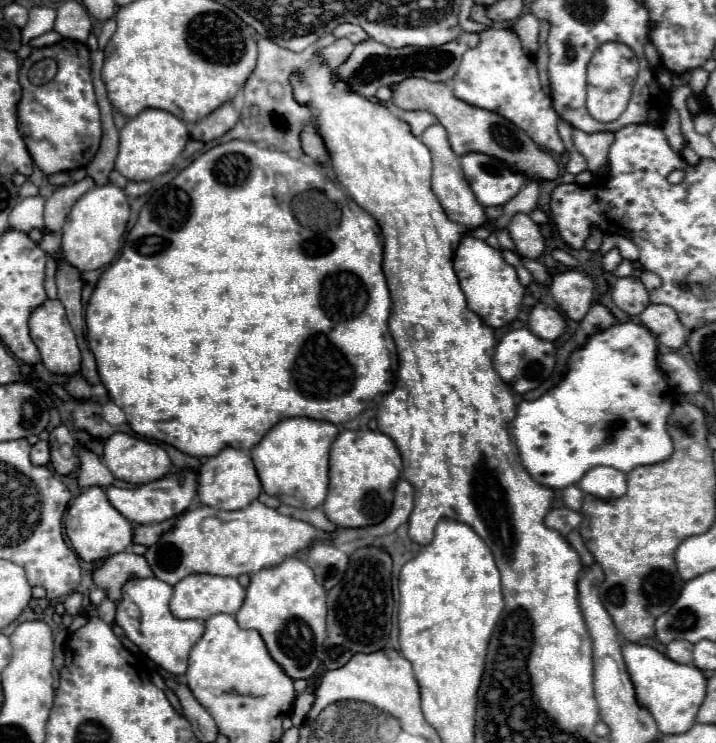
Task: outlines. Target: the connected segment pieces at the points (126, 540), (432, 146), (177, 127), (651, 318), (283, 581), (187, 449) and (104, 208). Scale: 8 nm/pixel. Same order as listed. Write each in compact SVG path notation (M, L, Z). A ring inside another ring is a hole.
M88 487L84 489L68 507L66 519L64 519L66 535L76 549L76 553L84 561L104 561L114 553L126 551L132 543L132 523L112 507L102 487Z
M440 123L430 125L420 135L420 139L432 153L432 191L440 199L446 215L452 221L456 221L460 225L466 225L466 227L480 227L480 225L484 225L486 223L484 207L476 201L476 197L472 195L472 189L468 187L468 181L464 179L464 173L462 173L462 167L460 167L460 157L452 151L452 147L448 143L446 129Z
M144 109L140 115L132 117L120 131L116 169L130 181L150 181L172 169L174 161L184 151L188 139L190 131L182 119L162 109Z
M648 305L642 313L640 313L642 323L656 335L656 339L670 347L670 349L682 349L686 343L686 335L688 329L680 323L676 311L672 311L672 307L666 305Z
M286 557L280 565L254 573L246 591L244 605L236 613L240 627L256 629L262 635L270 655L284 667L284 671L288 671L292 679L310 679L322 663L322 643L326 639L326 591L316 583L312 569L298 557Z
M250 141L216 145L192 161L168 185L152 193L148 203L140 209L136 225L128 231L120 257L102 273L86 307L88 345L94 353L98 375L110 399L126 413L132 431L146 439L174 445L182 453L194 457L212 457L224 447L238 445L242 451L250 451L270 427L288 417L310 417L336 425L346 423L358 417L366 403L378 393L392 391L396 381L390 359L394 345L388 333L392 301L382 273L382 251L384 241L376 219L352 203L342 187L324 179L316 167L288 157L288 153L258 147Z
M106 183L86 191L70 209L66 223L62 227L62 251L68 263L72 263L80 271L92 271L112 263L118 255L120 241L128 225L128 217L130 205L128 197L124 195L124 189Z

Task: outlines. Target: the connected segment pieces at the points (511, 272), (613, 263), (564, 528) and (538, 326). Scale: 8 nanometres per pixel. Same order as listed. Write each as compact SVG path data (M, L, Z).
M464 237L460 241L460 247L454 255L454 271L460 279L460 287L466 295L468 307L476 311L484 323L490 327L498 329L502 325L508 325L510 321L516 319L522 299L524 299L524 287L518 281L518 273L512 265L508 265L500 251L490 247L486 241L476 239L476 237Z
M610 249L610 251L604 255L604 261L602 261L602 263L604 263L604 269L606 269L606 271L614 271L620 261L622 261L620 251L618 251L618 249Z
M560 507L560 509L550 509L544 517L544 525L558 531L562 537L566 537L572 529L576 529L582 521L582 515L568 509L568 507Z
M536 303L530 311L528 317L528 327L534 335L538 335L540 339L546 341L554 341L558 339L564 329L566 329L566 319L562 317L560 311L544 305L544 303Z

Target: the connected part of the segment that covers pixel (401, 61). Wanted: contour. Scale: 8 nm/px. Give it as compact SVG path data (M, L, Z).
M462 33L452 43L446 43L444 47L436 47L436 49L422 49L422 47L390 49L384 47L382 43L376 43L374 39L368 39L356 45L350 59L338 69L336 79L348 81L350 87L354 91L360 91L360 95L364 97L374 97L380 85L398 85L408 77L422 77L428 81L448 81L456 73L456 67L460 65L464 51L476 47L476 43L478 43L478 33Z

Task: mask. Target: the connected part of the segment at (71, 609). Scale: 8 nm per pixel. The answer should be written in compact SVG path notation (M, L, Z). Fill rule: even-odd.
M70 593L70 595L66 597L66 601L64 601L64 607L66 607L66 613L68 613L70 617L78 615L78 613L82 611L82 607L84 607L84 597L82 597L82 593Z

